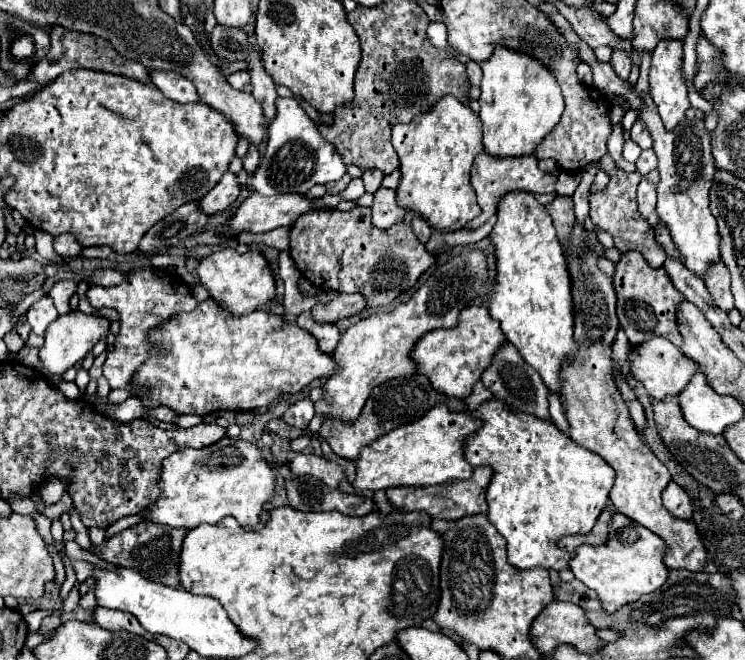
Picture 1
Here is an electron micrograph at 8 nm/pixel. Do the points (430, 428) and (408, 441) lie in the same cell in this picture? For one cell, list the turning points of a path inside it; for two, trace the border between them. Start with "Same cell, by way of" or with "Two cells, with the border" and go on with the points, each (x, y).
Same cell, by way of (418, 436)

